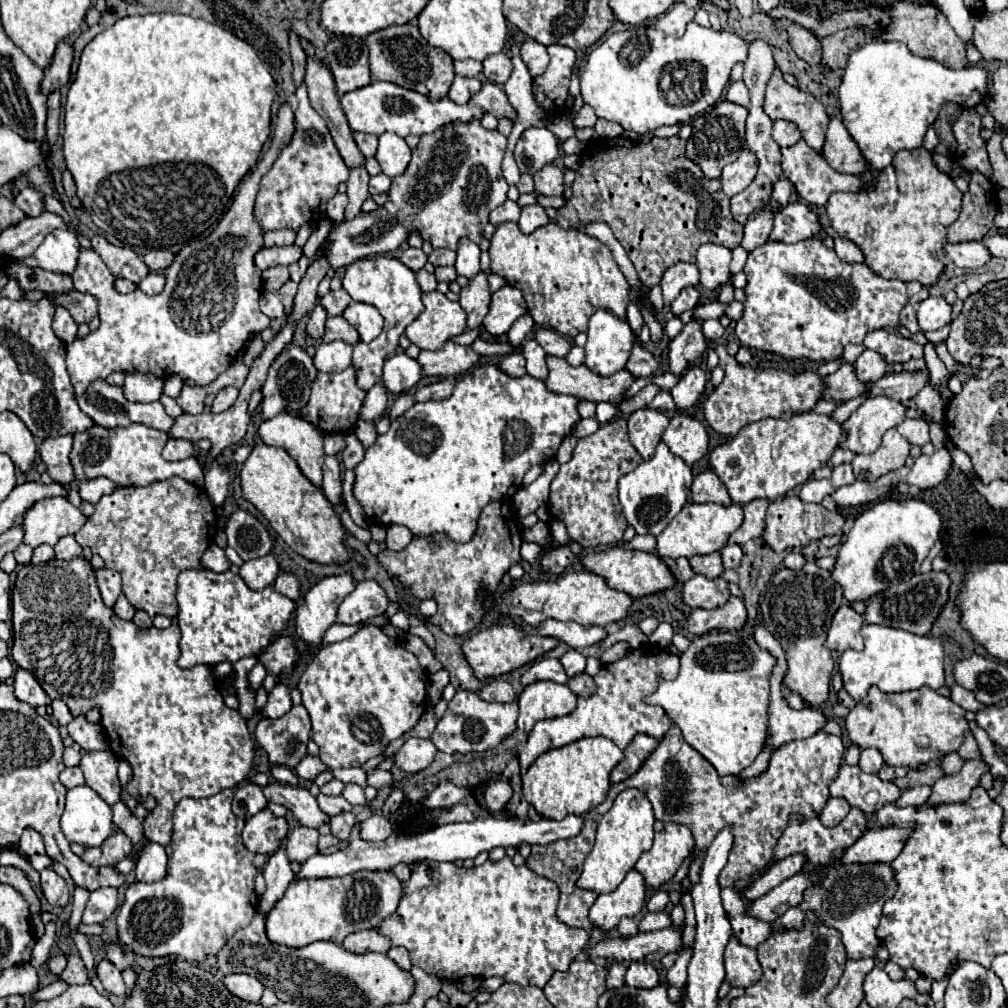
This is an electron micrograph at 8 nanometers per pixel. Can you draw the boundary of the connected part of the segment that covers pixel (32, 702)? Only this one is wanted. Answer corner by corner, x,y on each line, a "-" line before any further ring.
16,669
14,673
14,689
16,689
16,697
24,703
28,703
30,707
40,707
40,705
48,705
50,697
46,695
46,691
38,685
38,681
24,669

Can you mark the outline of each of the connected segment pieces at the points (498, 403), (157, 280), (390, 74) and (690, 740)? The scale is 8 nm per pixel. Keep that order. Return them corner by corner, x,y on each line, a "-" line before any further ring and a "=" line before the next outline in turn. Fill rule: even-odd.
484,363
484,365
478,365
474,367
470,373
466,373
464,377
460,377
454,385
454,393
448,397
448,399
442,399
442,401
426,401
426,403
414,403
402,417
398,417
396,421
392,421
388,433
380,435
376,439
376,443
366,449
366,457
364,461
354,469
356,473
356,483
354,483
354,497
360,501
364,513
374,521
374,523
382,523
382,525
406,525
412,535
418,535
418,537
424,537
424,535
430,535
430,533
446,533
450,539
454,539
456,543
466,543
472,539
474,531
476,531
476,523
478,523
478,517
480,517
480,511
484,505
492,503
492,501
508,501
512,499
512,495
522,487
522,477
526,475
526,471
534,465
540,465
540,463
548,463
556,457
556,451
562,443
562,439
566,435
572,433
572,429
576,427
576,423
582,419
580,413
578,413
578,405
580,405
582,399
578,397
572,397
572,395
556,395
556,393
550,393
546,389
546,385
540,381
540,379
534,379
530,375
524,375
524,377
510,377
506,373
502,373
496,365
490,365
490,363
=
150,273
140,281
138,287
148,295
156,295
156,293
160,293
164,289
164,275
162,273
154,273
154,275
=
406,23
374,31
366,37
366,45
370,49
370,71
374,81
396,83
400,87
418,91
432,101
446,97
454,79
452,57
440,47
430,47
416,25
=
706,633
694,637
690,647
680,655
680,671
674,681
660,679
658,689
644,701
660,705
668,717
680,727
684,741
696,749
720,775
738,775
754,763
766,737
766,711
768,711
768,677
774,667
774,657
762,651
752,637
738,637
732,633

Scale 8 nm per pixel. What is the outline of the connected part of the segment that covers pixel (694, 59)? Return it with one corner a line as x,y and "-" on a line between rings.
688,23
688,29
682,37
666,35
652,25
644,29
630,27
626,31
612,33
604,39
586,61
586,67
580,75
582,99
588,103
598,117
620,123
626,131
636,131
638,135
646,135
652,129
664,125
686,123
698,113
708,111
720,101
720,95
726,91
730,83
730,71
736,63
744,63
748,55
748,45
732,31
716,31
710,27
702,27
698,23

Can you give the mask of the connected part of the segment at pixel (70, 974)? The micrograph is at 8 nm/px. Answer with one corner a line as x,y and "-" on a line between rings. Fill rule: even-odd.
68,953
66,959
68,959
68,965
66,965
66,969
62,971
60,979
66,981
68,985
72,985
72,983
86,983
86,981
88,981
88,975
86,975
86,969
84,969
84,963
82,963
80,955

